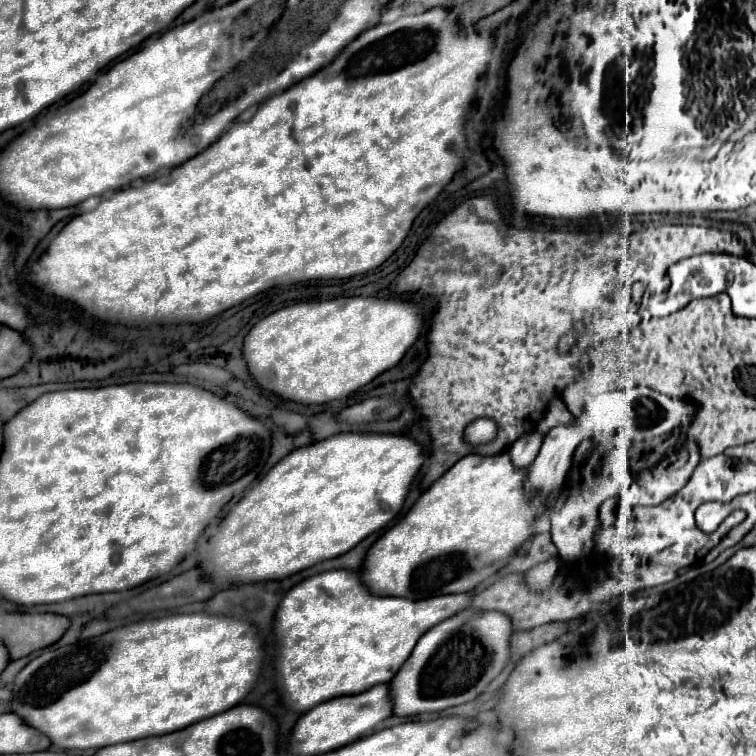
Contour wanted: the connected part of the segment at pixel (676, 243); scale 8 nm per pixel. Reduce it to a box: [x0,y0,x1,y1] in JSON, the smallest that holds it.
[630,224,744,292]

